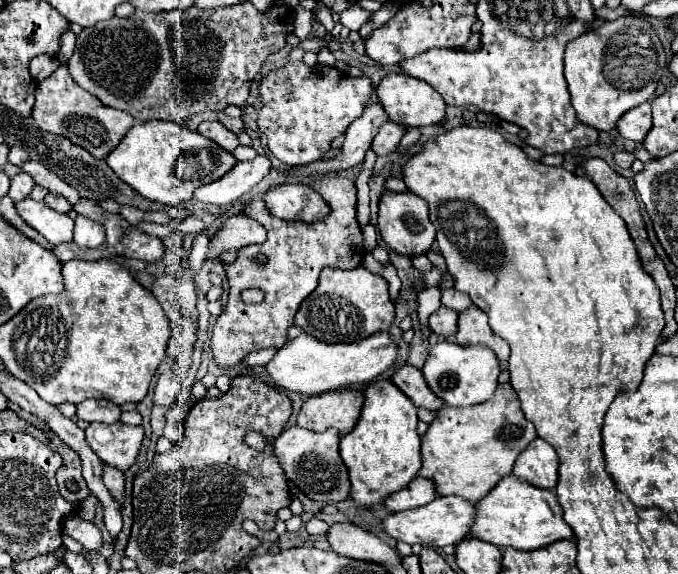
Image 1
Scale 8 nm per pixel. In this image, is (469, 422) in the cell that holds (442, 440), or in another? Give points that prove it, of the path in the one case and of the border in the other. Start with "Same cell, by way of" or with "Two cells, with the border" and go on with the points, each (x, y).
Same cell, by way of (448, 435), (465, 427)

